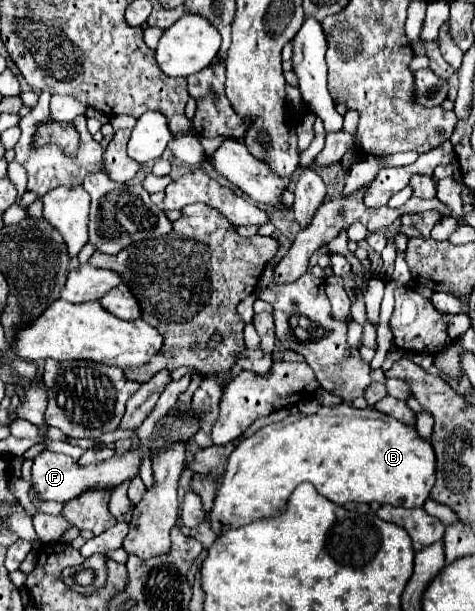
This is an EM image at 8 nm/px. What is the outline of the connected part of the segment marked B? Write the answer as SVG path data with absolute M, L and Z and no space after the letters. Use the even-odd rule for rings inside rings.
M346 402L332 407L321 406L312 416L298 412L286 416L276 424L264 426L236 446L236 450L228 456L228 466L216 492L214 508L210 514L210 528L220 536L226 528L240 528L256 518L268 518L270 514L276 514L286 506L292 490L302 482L314 484L318 494L332 500L334 504L378 502L414 508L422 506L428 498L436 480L434 474L436 456L432 444L422 440L416 428L406 426L370 407L357 409Z

